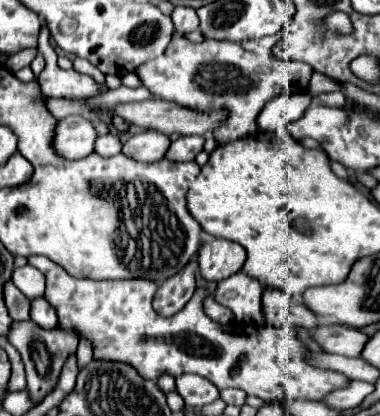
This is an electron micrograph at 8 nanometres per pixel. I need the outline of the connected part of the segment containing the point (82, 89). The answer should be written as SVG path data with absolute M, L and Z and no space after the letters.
M42 20L42 32L38 40L38 52L46 60L46 68L40 72L36 82L40 84L42 96L52 96L52 98L68 98L68 100L80 100L80 98L92 98L98 94L96 82L90 76L80 76L74 70L60 70L56 64L56 52L52 50L48 42L48 30L44 28Z

